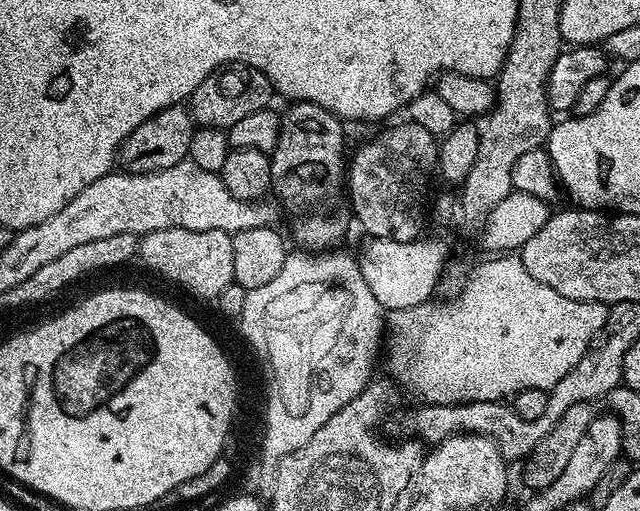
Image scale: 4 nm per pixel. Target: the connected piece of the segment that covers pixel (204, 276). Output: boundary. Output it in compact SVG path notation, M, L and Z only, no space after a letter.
M163 229L145 233L138 241L138 257L148 269L161 273L168 281L197 293L200 297L216 299L233 282L234 243L232 234L222 231L186 231Z

